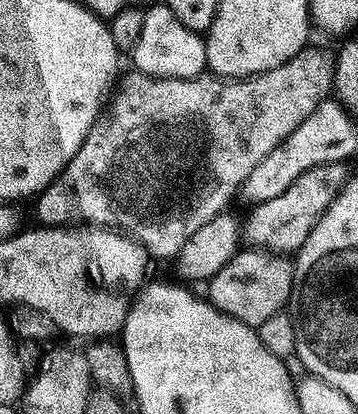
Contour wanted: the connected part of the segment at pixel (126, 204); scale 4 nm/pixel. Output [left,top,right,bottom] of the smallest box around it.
[34,44,335,260]

